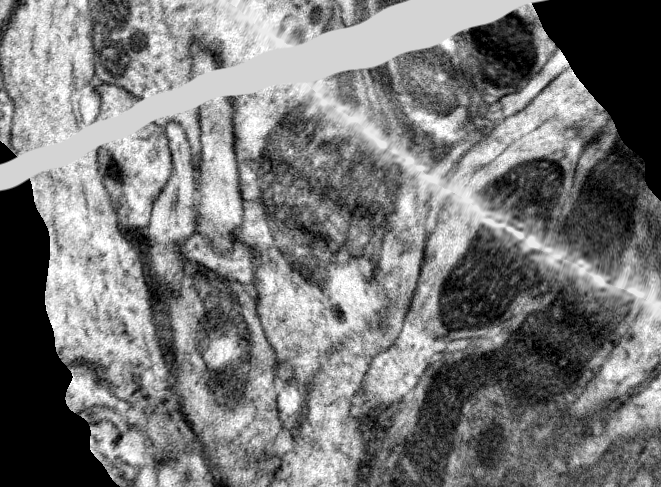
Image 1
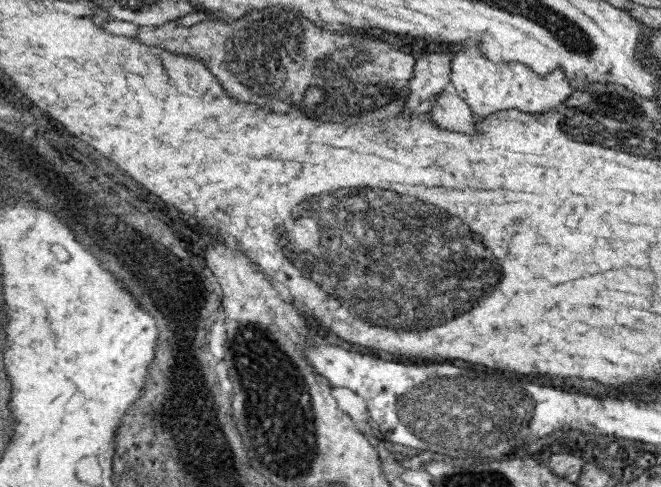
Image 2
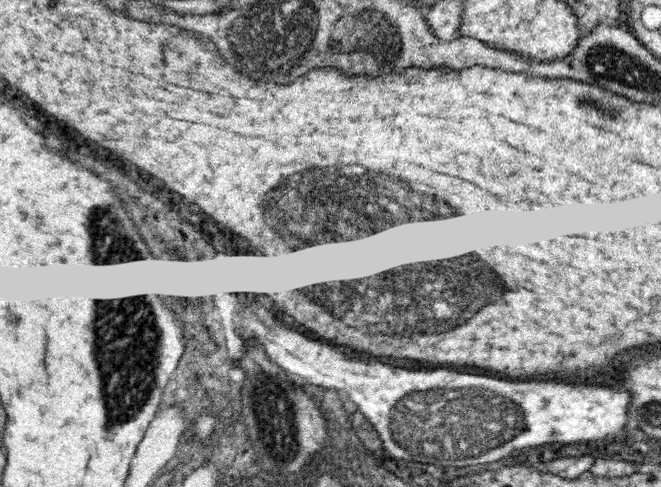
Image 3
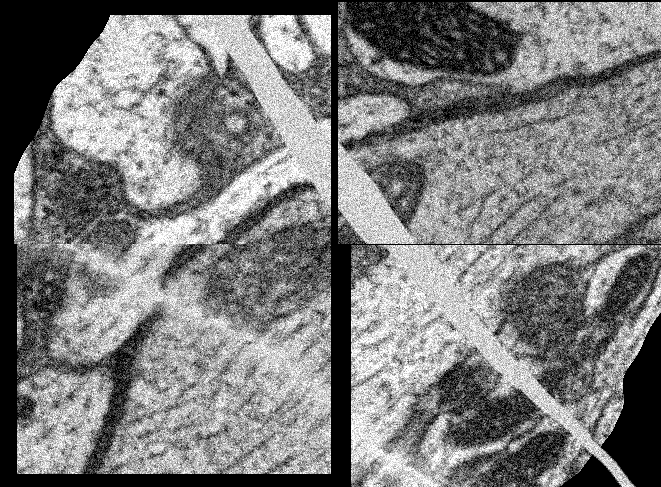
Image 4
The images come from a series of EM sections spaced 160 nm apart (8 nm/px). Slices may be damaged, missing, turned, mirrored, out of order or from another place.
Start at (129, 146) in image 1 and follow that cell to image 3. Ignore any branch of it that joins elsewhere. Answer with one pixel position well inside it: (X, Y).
(524, 16)

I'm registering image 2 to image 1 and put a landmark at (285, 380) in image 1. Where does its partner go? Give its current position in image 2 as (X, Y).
(249, 132)

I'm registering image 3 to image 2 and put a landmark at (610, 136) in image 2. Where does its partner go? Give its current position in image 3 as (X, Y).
(614, 108)

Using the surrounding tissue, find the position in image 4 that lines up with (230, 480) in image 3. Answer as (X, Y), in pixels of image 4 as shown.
(206, 48)

